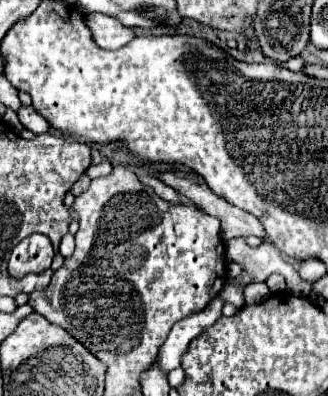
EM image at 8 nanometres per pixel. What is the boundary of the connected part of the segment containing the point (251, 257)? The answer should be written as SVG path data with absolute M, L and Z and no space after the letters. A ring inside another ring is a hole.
M231 238L225 242L227 256L237 260L245 272L249 272L255 280L253 282L265 282L269 274L281 274L287 280L287 290L295 296L309 296L311 284L301 280L297 270L283 260L277 248L273 244L261 244L259 248L247 246L245 238Z

